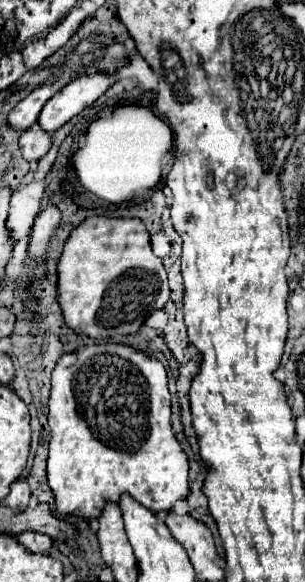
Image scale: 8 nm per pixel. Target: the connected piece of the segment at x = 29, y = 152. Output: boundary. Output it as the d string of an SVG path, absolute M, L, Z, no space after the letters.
M35 123L31 125L31 129L25 129L21 133L19 147L27 161L39 161L51 149L51 135Z

